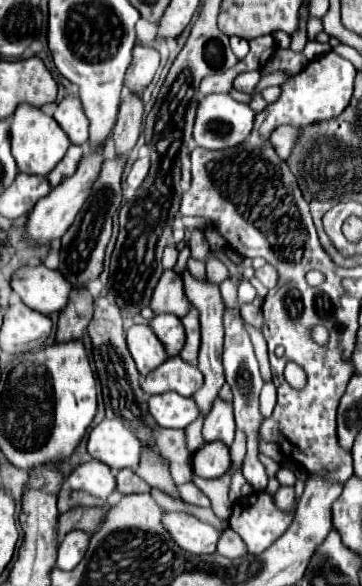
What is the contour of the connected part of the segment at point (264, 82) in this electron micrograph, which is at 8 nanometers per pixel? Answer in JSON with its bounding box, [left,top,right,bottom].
[256,71,289,92]

